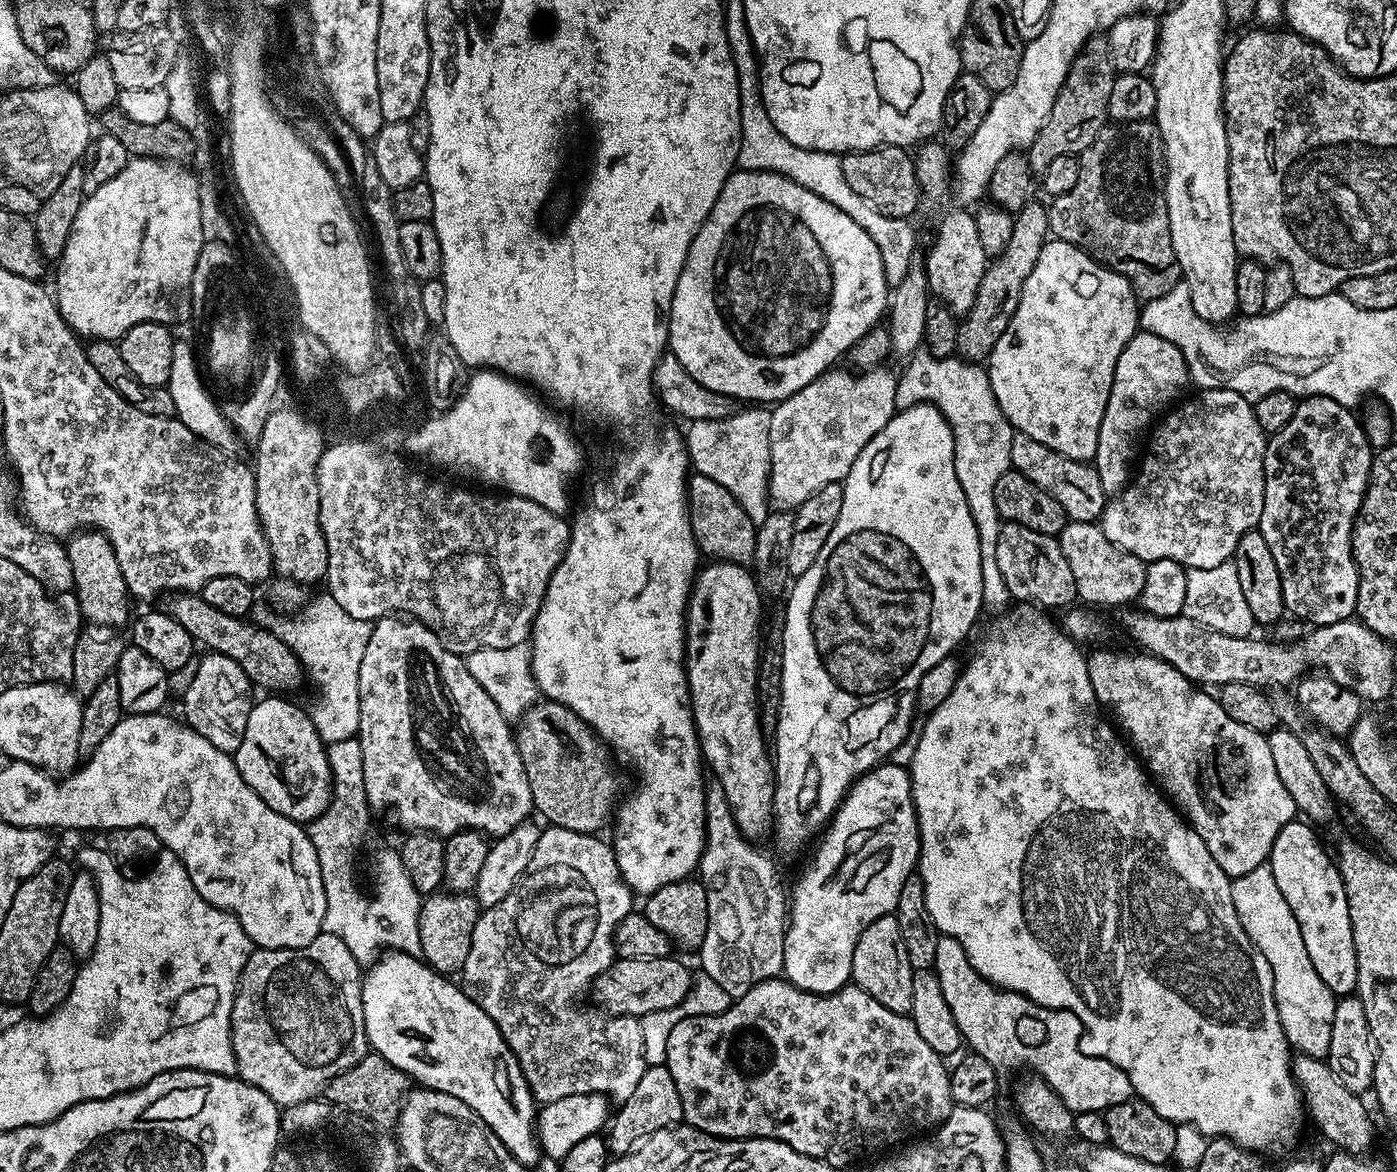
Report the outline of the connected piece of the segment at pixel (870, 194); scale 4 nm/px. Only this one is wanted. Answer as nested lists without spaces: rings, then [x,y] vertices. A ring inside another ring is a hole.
[[[885,146],[871,148],[865,152],[845,152],[840,156],[842,175],[858,198],[874,206],[890,218],[908,220],[911,212],[922,201],[920,184],[916,178],[916,163],[904,146]]]

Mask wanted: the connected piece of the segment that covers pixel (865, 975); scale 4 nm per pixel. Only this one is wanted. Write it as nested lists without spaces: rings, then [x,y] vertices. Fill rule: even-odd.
[[[895,915],[883,916],[858,938],[858,946],[854,946],[854,962],[852,963],[851,983],[857,984],[870,998],[878,998],[886,1010],[910,1013],[910,1001],[914,998],[914,982],[910,966],[910,958],[906,958],[906,942],[902,942],[902,930],[898,926]]]

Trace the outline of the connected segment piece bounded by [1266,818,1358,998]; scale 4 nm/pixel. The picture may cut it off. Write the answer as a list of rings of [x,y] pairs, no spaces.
[[[1304,818],[1291,820],[1282,826],[1282,830],[1278,830],[1278,838],[1274,838],[1266,863],[1274,874],[1274,882],[1278,882],[1278,890],[1282,890],[1282,898],[1290,902],[1294,918],[1298,918],[1298,930],[1302,930],[1302,942],[1306,942],[1306,954],[1310,954],[1310,962],[1314,970],[1318,970],[1318,978],[1326,982],[1333,996],[1350,996],[1355,993],[1358,982],[1350,906],[1337,861],[1328,857],[1311,827],[1315,828]]]

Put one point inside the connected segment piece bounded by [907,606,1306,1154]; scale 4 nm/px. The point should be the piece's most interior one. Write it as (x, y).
(1048, 853)

